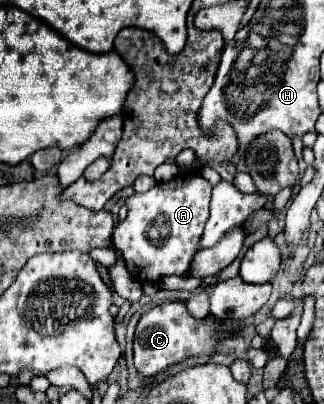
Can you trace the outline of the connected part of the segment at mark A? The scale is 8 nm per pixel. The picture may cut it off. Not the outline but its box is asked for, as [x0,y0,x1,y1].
[112,172,212,282]

